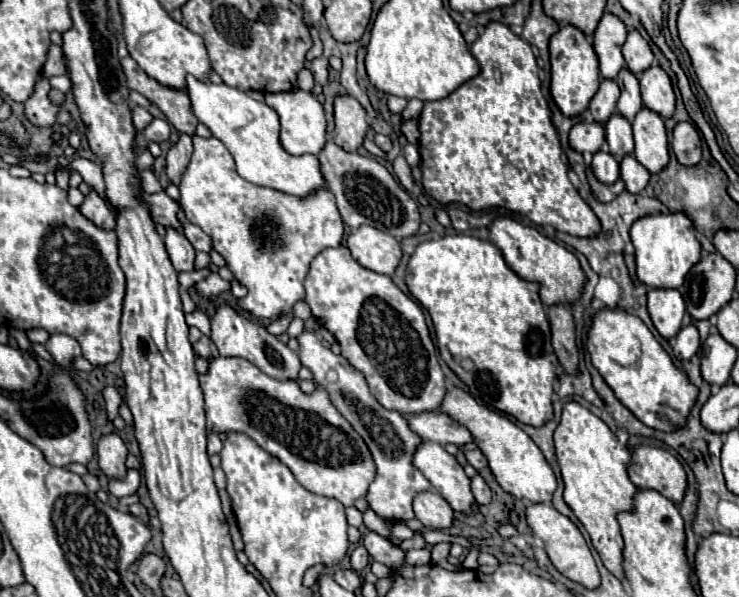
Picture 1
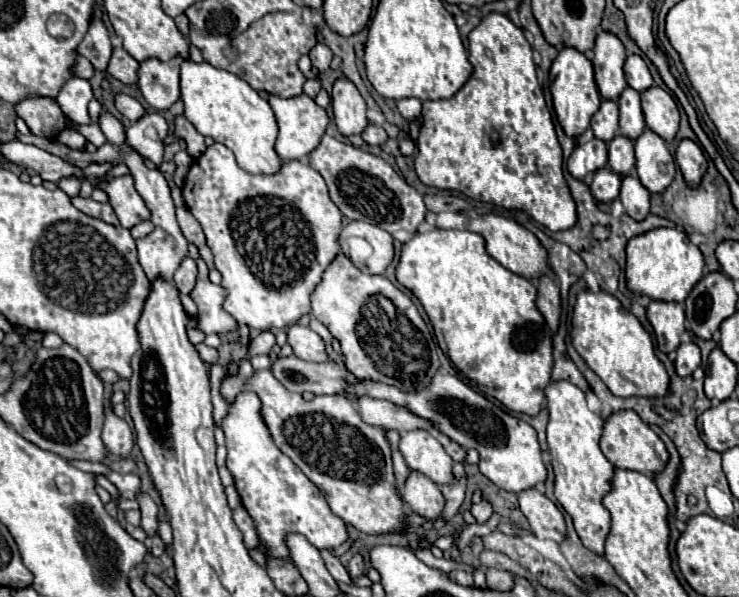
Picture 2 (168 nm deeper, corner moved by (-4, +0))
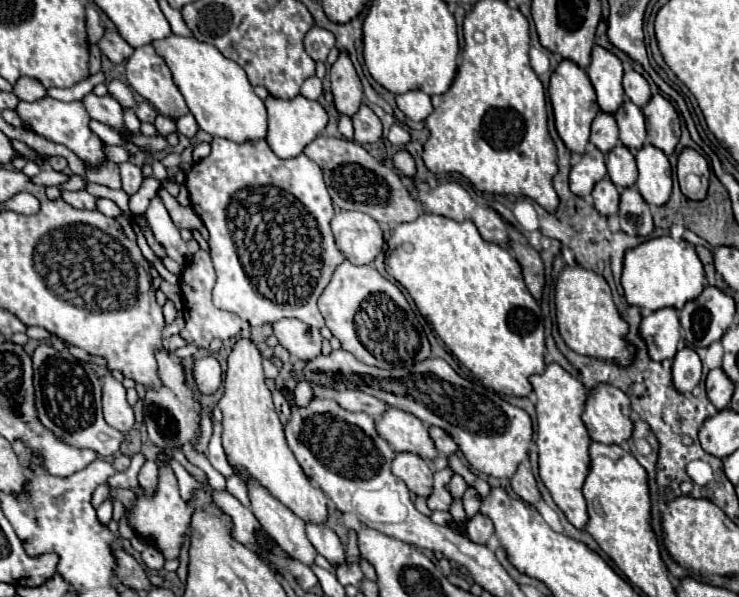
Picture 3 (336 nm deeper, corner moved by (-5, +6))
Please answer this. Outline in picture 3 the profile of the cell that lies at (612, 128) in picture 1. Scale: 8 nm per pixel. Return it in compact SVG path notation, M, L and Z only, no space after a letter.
M619 142L619 146L615 146L615 150L611 150L611 154L607 154L605 164L607 164L609 180L617 188L631 188L635 184L635 180L637 180L635 156L621 142Z

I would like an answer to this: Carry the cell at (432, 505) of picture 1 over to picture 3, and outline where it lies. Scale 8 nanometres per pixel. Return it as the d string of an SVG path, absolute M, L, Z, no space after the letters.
M397 452L391 464L391 472L401 478L411 492L427 498L433 488L433 472L429 462L413 452Z

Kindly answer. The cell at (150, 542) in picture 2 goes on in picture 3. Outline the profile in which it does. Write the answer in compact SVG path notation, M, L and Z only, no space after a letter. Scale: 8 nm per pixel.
M147 546L147 548L141 553L141 557L145 565L154 571L160 571L164 568L165 559L159 550L154 546Z

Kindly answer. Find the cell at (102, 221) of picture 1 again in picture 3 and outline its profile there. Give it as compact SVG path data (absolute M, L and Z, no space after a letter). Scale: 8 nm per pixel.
M77 190L77 192L61 192L61 198L71 204L73 208L87 208L95 210L95 196L91 196L87 190Z

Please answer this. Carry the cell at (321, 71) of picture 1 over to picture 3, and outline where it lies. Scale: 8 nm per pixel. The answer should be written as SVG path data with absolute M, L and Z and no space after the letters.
M313 26L313 28L305 34L303 46L305 46L305 52L307 52L313 60L325 62L329 50L335 46L335 36L333 36L329 30L321 28L321 26Z

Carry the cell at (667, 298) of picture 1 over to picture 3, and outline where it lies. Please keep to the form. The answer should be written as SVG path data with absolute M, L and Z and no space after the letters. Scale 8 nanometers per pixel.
M655 310L645 316L639 326L639 336L645 340L651 360L671 360L677 352L677 342L681 340L677 310Z

